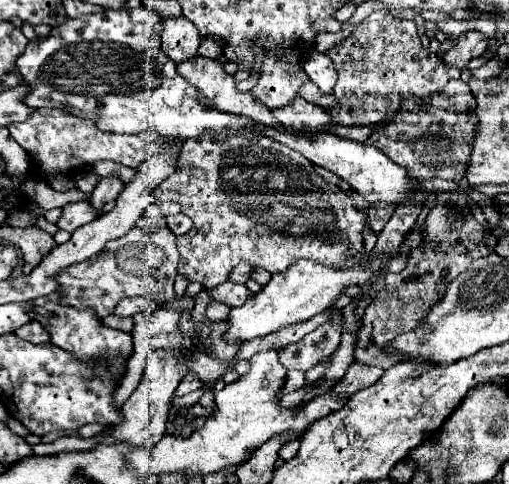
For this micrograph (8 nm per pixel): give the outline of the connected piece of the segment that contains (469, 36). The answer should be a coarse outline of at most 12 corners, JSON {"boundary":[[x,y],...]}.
{"boundary":[[478,30],[458,36],[442,60],[462,70],[488,48]]}

